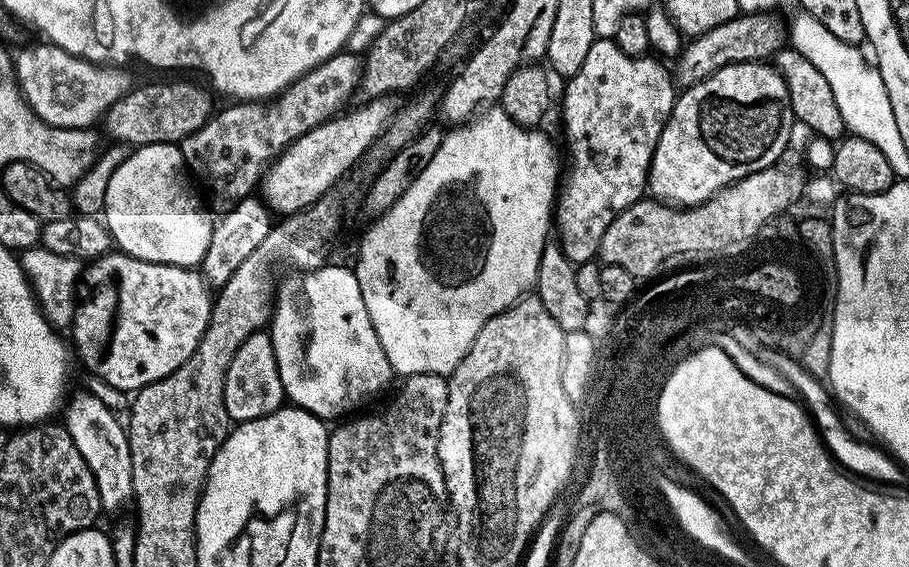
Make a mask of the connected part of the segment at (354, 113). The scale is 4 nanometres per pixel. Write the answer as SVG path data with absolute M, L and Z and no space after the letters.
M380 96L376 100L360 102L364 104L349 107L340 115L322 122L322 126L310 130L310 134L302 134L302 138L277 156L264 173L264 179L258 185L264 203L273 213L285 217L309 208L318 202L318 198L329 195L335 189L332 187L371 150L372 143L383 137L398 111L394 101L392 96Z

